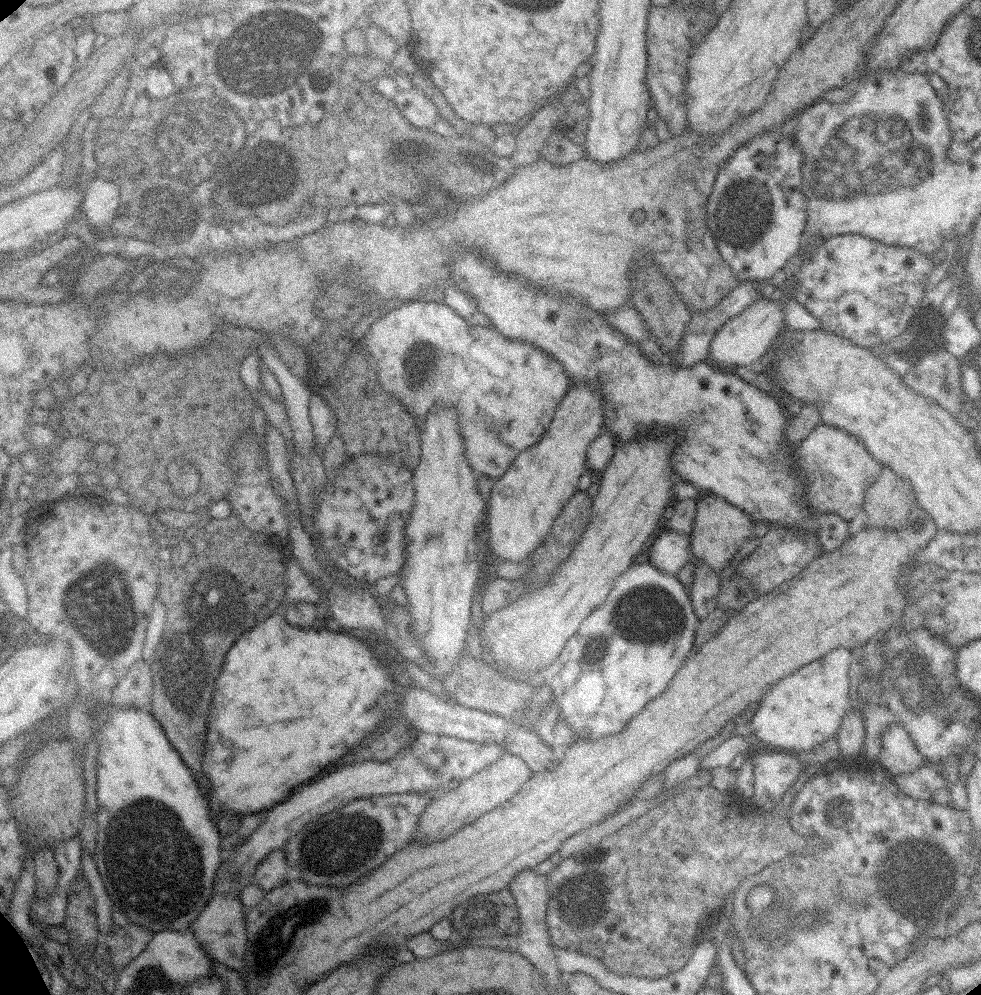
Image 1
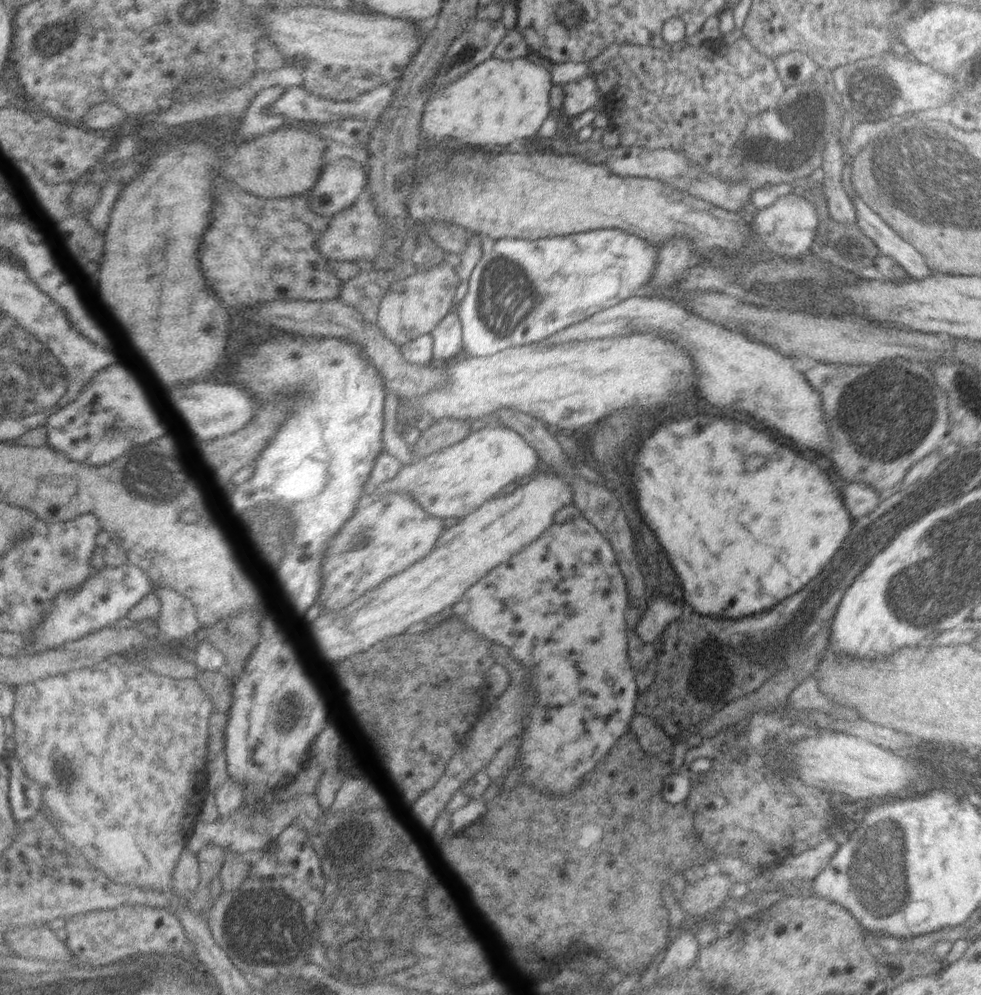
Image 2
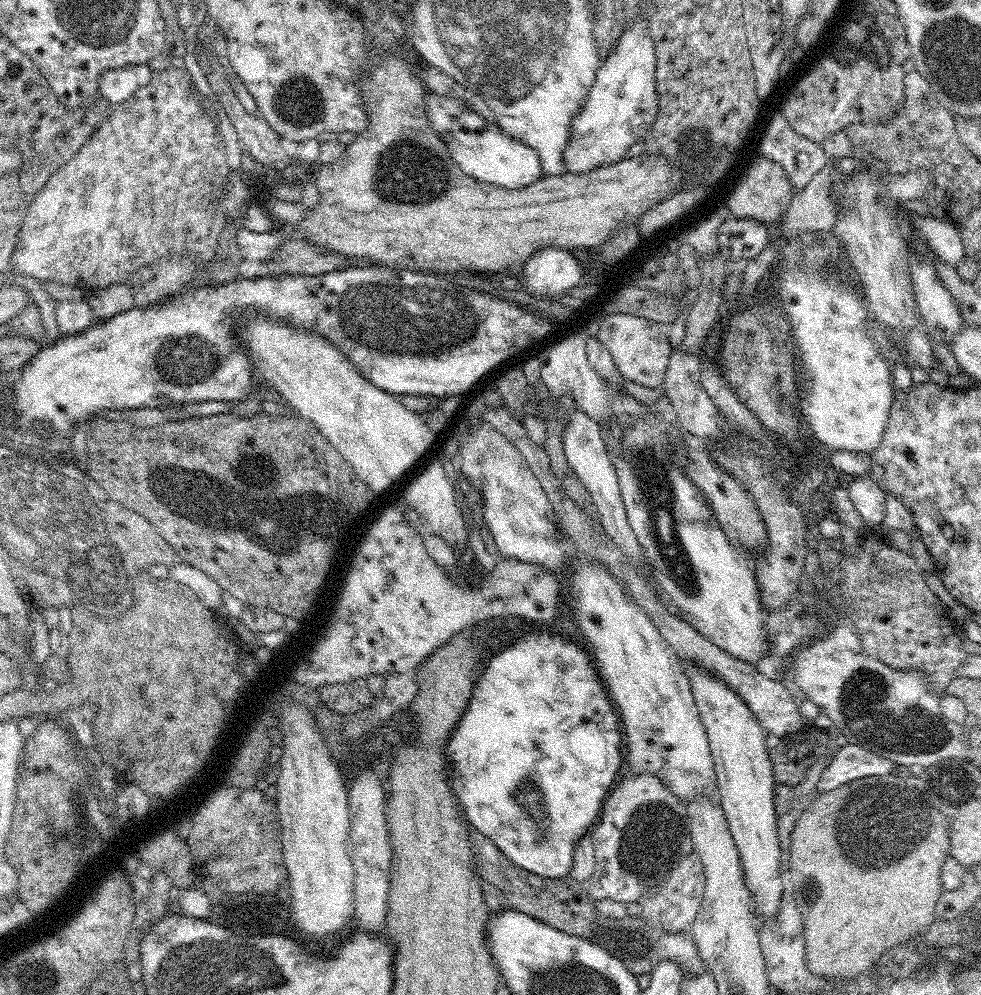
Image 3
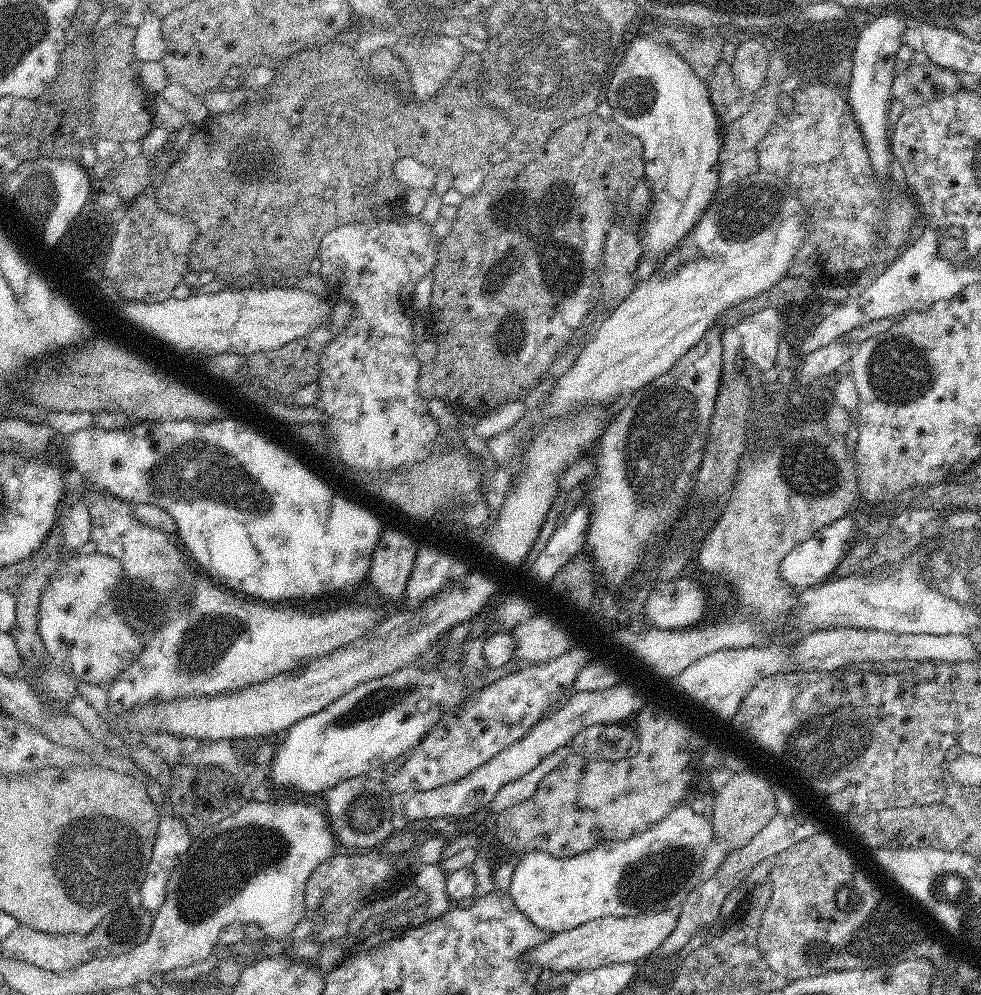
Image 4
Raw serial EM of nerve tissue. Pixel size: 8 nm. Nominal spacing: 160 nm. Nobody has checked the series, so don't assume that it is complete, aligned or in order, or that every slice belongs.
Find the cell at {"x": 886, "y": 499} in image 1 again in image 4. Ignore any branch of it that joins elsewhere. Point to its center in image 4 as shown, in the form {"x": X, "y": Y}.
{"x": 746, "y": 804}

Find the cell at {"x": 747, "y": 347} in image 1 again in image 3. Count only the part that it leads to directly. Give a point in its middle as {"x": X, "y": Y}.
{"x": 554, "y": 271}

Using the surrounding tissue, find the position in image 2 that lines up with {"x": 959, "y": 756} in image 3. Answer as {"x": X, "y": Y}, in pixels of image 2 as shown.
{"x": 844, "y": 76}

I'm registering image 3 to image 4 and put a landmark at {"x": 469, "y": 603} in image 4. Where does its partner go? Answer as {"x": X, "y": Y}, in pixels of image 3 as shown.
{"x": 590, "y": 511}

